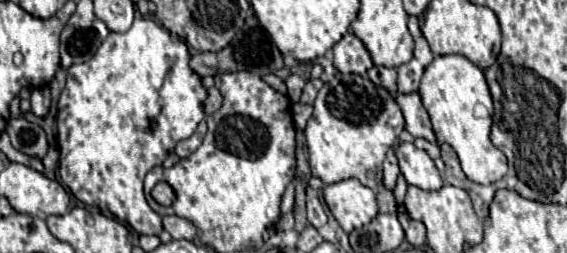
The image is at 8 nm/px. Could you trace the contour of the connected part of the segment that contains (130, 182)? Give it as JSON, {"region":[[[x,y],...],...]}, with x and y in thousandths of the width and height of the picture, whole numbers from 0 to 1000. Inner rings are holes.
{"region":[[[245,67],[228,123],[192,130],[160,241],[122,265],[118,336],[104,383],[101,565],[108,715],[150,810],[196,842],[252,929],[280,929],[287,913],[284,850],[259,810],[252,771],[256,692],[287,644],[312,557],[337,542],[347,486],[362,462],[354,407],[365,383],[365,352],[354,336],[354,304],[333,265],[333,225],[323,162],[302,154],[298,123],[277,83]]]}

